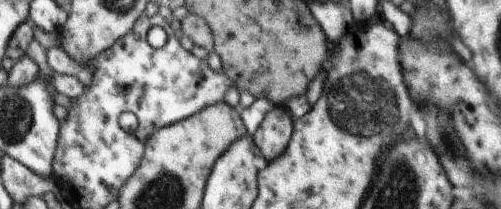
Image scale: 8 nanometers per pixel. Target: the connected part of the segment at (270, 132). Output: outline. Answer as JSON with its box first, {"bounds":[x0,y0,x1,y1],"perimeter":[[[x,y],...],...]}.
{"bounds":[254,105,293,162],"perimeter":[[[274,105],[260,123],[254,142],[267,162],[279,157],[288,146],[293,133],[293,121],[284,105]]]}

